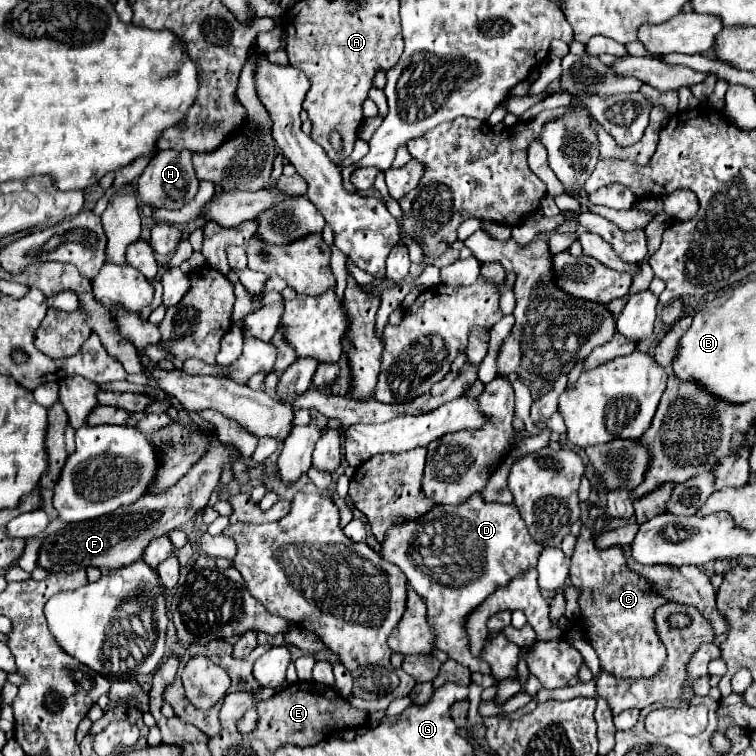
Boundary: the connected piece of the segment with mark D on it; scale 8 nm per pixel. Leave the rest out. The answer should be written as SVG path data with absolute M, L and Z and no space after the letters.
M480 493L472 495L466 505L436 505L424 517L392 527L382 545L382 557L398 565L412 589L424 597L428 621L436 631L438 649L468 667L471 673L489 675L490 666L474 659L468 649L468 637L464 631L468 611L480 605L480 601L484 601L496 587L508 585L512 577L524 573L530 565L536 567L540 551L542 545L530 539L516 505L484 503Z

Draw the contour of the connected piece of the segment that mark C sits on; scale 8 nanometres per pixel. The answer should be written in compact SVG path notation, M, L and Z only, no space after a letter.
M582 529L578 537L570 565L570 579L572 585L580 591L580 617L576 623L584 629L584 639L600 657L600 667L618 679L654 677L666 659L666 647L658 637L654 613L666 605L668 599L656 593L648 579L636 575L628 567L620 545L598 551L592 545L592 533L588 529Z

